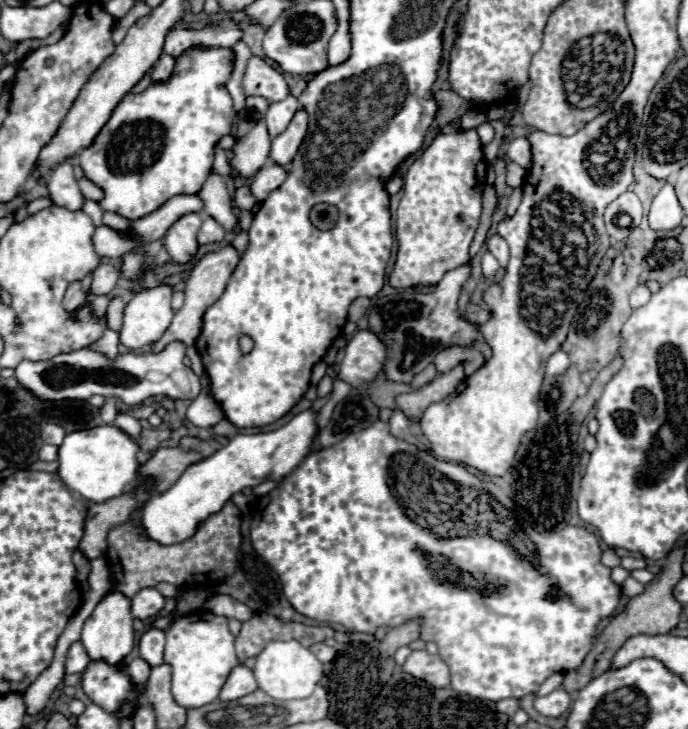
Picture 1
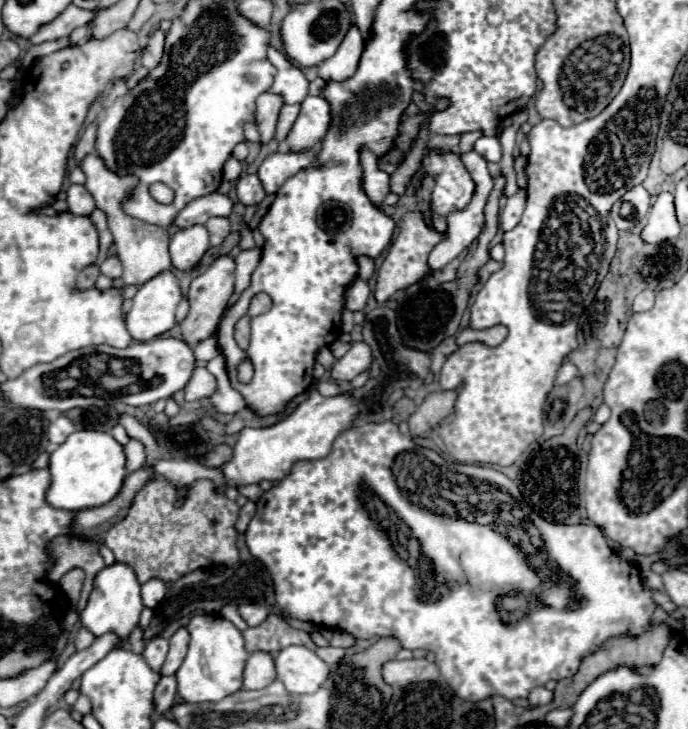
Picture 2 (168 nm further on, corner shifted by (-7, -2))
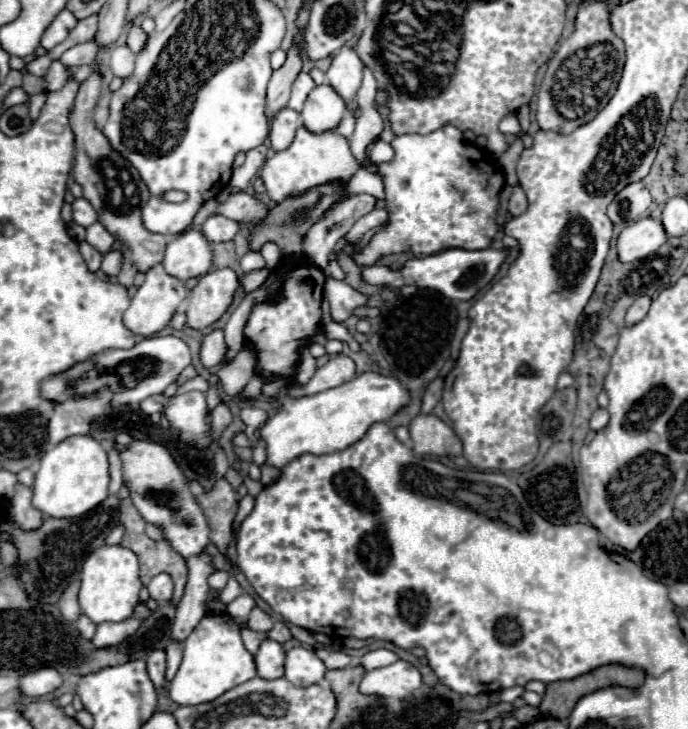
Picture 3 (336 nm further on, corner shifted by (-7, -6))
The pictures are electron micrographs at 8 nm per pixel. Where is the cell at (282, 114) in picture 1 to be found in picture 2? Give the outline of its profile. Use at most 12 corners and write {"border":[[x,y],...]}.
{"border":[[299,104],[283,106],[275,140],[283,142],[299,116]]}

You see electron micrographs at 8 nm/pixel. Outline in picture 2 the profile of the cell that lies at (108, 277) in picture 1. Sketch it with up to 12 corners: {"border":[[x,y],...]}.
{"border":[[117,256],[107,258],[101,264],[101,274],[119,280],[123,274]]}

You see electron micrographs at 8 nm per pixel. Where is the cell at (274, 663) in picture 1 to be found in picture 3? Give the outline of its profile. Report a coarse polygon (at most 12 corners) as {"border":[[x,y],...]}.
{"border":[[313,648],[287,652],[285,678],[295,686],[319,684],[325,664]]}

